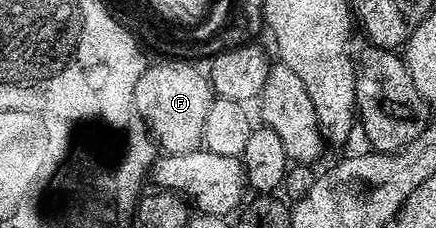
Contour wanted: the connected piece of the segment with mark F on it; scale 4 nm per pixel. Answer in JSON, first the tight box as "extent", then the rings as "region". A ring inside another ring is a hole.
{"extent":[134,56,211,154],"region":[[[174,56],[168,57],[168,62],[153,61],[146,67],[146,70],[137,80],[135,88],[134,104],[137,114],[143,118],[149,127],[150,137],[155,140],[158,149],[163,154],[185,154],[200,149],[203,146],[203,133],[205,132],[205,120],[209,117],[208,105],[210,95],[207,85],[211,83],[210,77],[203,74],[195,67],[196,63],[191,60],[184,60]]]}

